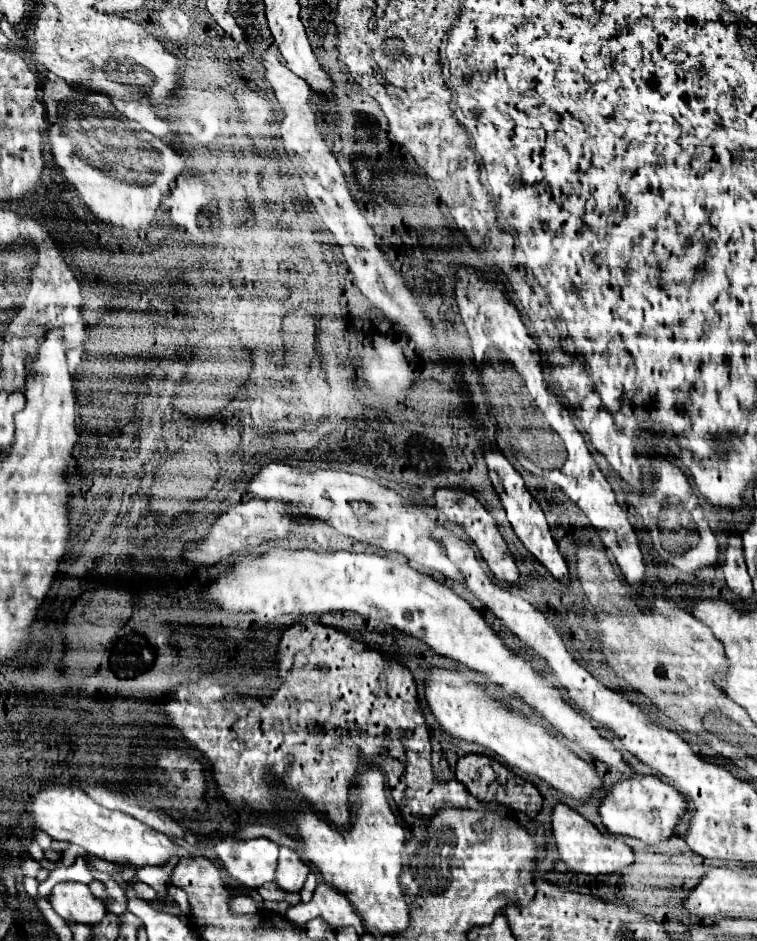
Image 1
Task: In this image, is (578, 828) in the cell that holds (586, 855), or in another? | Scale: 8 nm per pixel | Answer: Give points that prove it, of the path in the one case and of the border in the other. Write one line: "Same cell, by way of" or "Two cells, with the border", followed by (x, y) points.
Same cell, by way of (587, 854), (580, 841)

